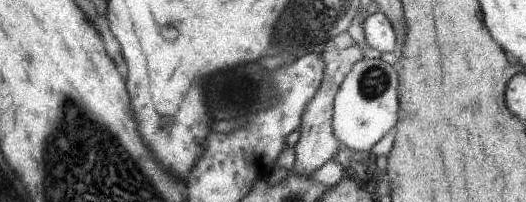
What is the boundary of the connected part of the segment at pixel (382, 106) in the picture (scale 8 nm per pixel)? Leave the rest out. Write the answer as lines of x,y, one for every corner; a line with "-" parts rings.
363,58
353,63
339,84
333,100
333,134
341,146
355,151
369,151
377,143
387,129
391,129
397,121
397,77
395,69
379,58

